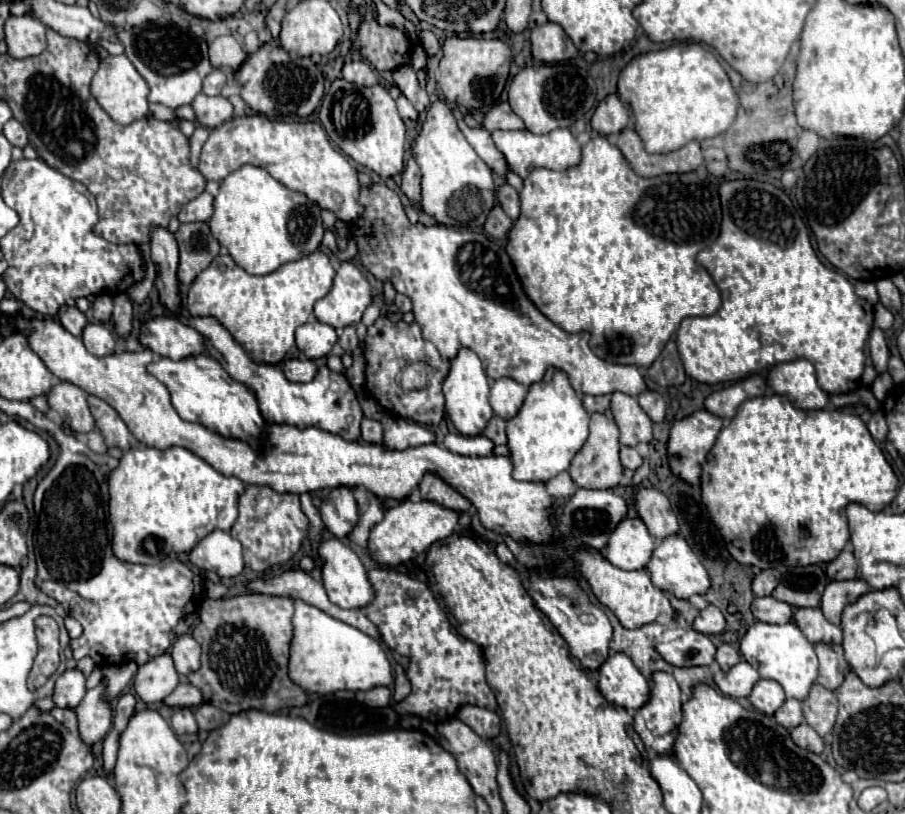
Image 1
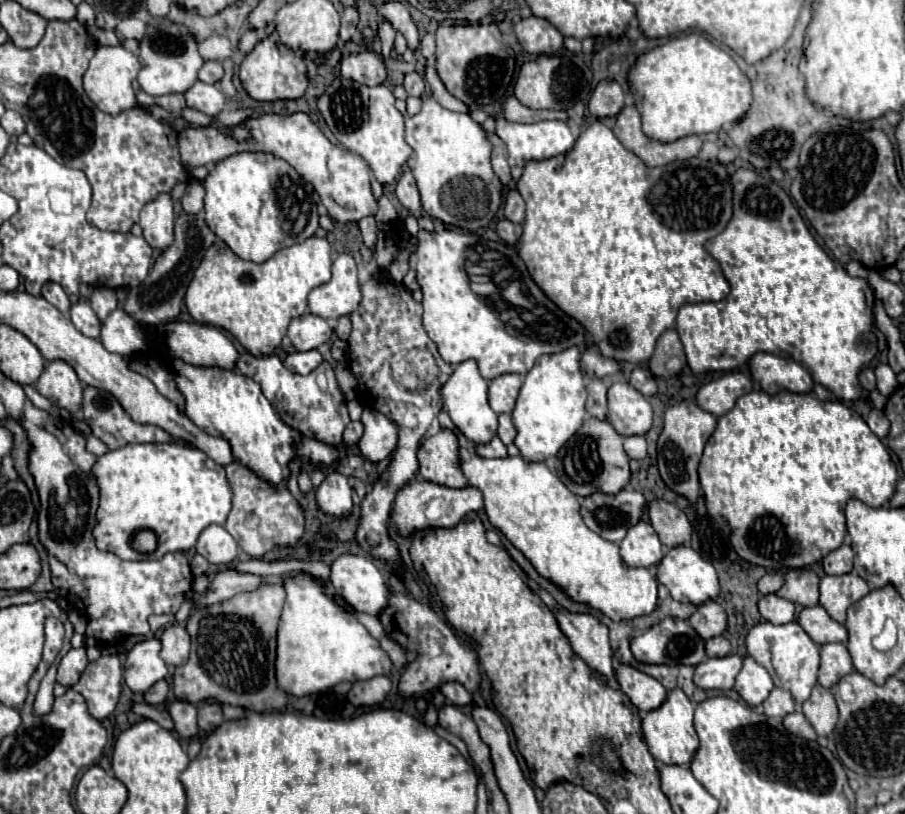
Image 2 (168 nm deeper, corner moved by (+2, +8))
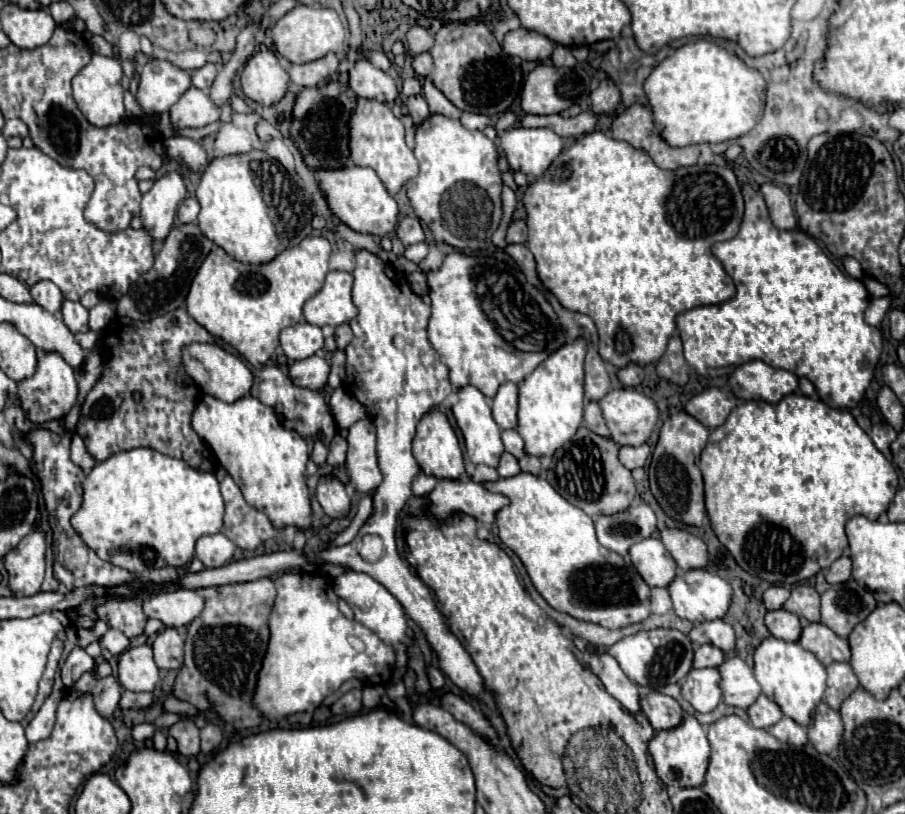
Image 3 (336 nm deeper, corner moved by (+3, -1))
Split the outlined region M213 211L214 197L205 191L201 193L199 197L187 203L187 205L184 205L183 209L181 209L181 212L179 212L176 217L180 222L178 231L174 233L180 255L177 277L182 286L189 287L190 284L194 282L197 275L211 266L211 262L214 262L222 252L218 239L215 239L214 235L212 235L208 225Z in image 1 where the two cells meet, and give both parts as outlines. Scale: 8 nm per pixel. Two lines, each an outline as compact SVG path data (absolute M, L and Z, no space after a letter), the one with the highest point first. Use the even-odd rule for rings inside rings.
M205 191L199 197L184 205L177 215L180 224L190 222L208 222L214 211L214 197Z
M208 222L180 224L174 236L180 255L177 277L182 286L189 287L201 271L211 266L222 249Z

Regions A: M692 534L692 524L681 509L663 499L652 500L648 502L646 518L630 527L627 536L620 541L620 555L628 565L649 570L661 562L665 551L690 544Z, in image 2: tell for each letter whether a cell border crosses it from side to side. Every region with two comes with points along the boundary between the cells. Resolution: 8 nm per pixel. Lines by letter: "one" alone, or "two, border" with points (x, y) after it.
A: two, border (646, 518), (656, 534), (665, 550)

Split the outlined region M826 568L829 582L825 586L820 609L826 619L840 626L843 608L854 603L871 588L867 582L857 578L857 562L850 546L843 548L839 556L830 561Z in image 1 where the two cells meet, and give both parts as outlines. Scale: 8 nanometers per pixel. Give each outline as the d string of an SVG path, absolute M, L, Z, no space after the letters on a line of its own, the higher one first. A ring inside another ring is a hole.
M849 546L843 548L834 561L830 561L826 567L826 574L829 580L850 580L857 578L857 562L853 549Z
M855 578L850 580L829 580L822 595L820 609L826 619L840 626L843 608L854 603L859 596L871 590L867 582Z

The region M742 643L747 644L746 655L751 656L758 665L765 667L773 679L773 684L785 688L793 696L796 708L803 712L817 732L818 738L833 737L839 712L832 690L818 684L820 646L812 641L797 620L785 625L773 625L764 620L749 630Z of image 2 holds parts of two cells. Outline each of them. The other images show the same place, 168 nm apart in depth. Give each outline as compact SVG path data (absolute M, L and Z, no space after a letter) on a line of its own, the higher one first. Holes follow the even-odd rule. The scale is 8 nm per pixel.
M764 620L749 630L742 643L747 644L746 655L751 656L758 665L765 667L773 679L773 684L789 691L797 709L809 699L814 685L818 684L820 646L812 641L797 620L785 625L773 625Z
M816 684L809 699L799 708L817 732L818 738L831 738L836 731L839 712L835 701L831 689Z

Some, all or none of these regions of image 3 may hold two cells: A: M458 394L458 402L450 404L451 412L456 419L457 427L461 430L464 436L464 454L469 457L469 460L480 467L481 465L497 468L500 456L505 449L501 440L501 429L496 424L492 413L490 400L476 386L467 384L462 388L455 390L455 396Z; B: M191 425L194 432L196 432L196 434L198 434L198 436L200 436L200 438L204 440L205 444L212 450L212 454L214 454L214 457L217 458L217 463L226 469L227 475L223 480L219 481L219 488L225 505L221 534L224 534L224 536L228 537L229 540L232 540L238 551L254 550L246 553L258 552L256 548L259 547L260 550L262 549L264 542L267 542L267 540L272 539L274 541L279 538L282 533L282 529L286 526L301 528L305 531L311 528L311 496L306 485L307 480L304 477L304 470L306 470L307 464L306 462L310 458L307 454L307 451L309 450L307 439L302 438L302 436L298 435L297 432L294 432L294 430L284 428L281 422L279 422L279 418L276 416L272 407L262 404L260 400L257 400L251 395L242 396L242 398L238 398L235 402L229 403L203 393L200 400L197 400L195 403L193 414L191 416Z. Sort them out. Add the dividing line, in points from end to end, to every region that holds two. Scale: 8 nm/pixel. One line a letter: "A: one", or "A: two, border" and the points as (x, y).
A: one
B: two, border (227, 475), (235, 482), (242, 496), (249, 503), (263, 511), (269, 520), (281, 529)

